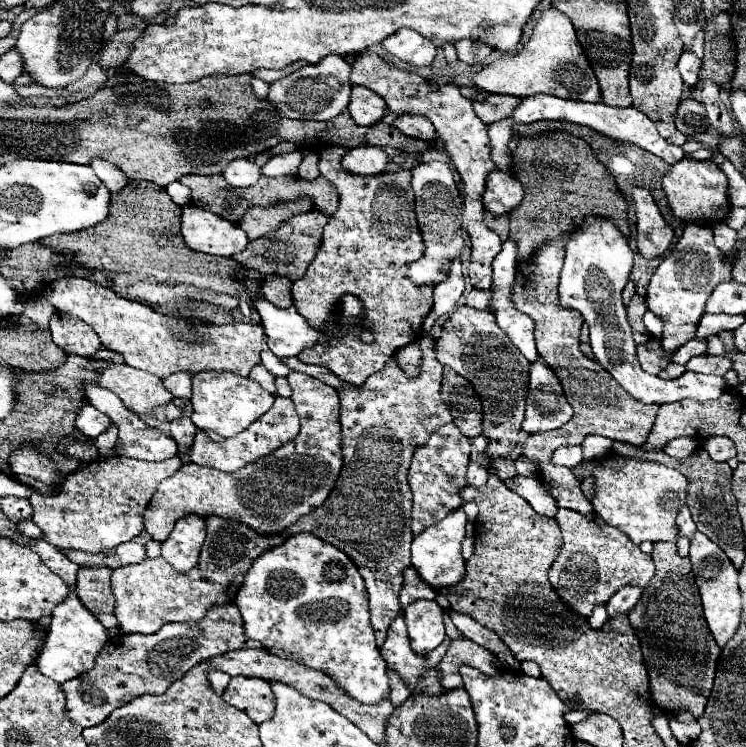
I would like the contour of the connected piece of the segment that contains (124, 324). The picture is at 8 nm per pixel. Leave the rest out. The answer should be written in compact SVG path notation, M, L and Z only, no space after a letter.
M63 277L53 281L47 285L43 295L47 295L47 301L55 309L67 311L87 321L99 335L101 345L123 355L127 365L153 373L161 379L179 371L189 371L195 375L203 369L233 371L247 377L249 371L261 363L259 353L261 341L265 339L261 325L193 325L185 319L161 315L143 303L117 297L113 289L77 277Z

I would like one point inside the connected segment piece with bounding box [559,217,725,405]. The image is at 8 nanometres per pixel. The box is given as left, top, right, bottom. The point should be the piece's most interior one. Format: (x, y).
(598, 261)

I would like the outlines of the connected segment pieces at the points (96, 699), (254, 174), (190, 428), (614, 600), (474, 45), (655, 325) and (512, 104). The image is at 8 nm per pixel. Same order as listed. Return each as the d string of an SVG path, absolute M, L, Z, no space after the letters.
M235 603L215 605L201 621L167 623L153 635L119 635L107 641L103 653L95 659L95 667L79 679L63 683L69 719L81 727L103 723L111 711L141 695L163 695L167 687L181 679L193 665L235 649L263 649L243 631L243 619Z
M235 159L227 165L223 175L233 187L247 187L247 185L255 185L255 181L261 177L261 167L257 167L249 159Z
M181 417L171 423L171 437L179 445L179 453L185 453L191 449L195 433L197 433L197 429L189 417Z
M625 585L625 587L621 587L609 599L609 603L605 605L609 617L615 617L615 613L629 613L635 607L635 603L639 601L641 593L643 593L643 587L639 587L639 585Z
M461 39L461 41L455 41L455 51L457 51L457 57L459 57L463 63L473 65L473 63L485 61L485 57L491 53L491 47L485 45L483 41Z
M645 311L643 315L643 321L645 321L645 327L647 331L653 335L653 339L661 339L661 329L663 329L663 323L659 321L659 317L653 313L653 311Z
M489 95L485 101L475 101L473 103L473 111L475 115L485 123L491 125L499 119L511 117L513 109L519 105L517 97L511 95Z

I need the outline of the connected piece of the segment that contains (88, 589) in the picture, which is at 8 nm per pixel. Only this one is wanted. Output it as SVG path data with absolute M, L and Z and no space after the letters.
M81 567L77 573L77 595L107 629L119 629L119 621L113 615L115 599L109 587L109 577L111 569Z

